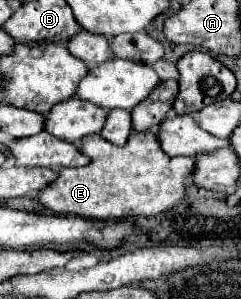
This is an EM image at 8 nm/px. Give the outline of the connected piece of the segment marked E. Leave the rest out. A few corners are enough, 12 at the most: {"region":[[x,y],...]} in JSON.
{"region":[[153,132],[83,138],[89,166],[37,200],[83,218],[155,216],[185,196],[193,158]]}

